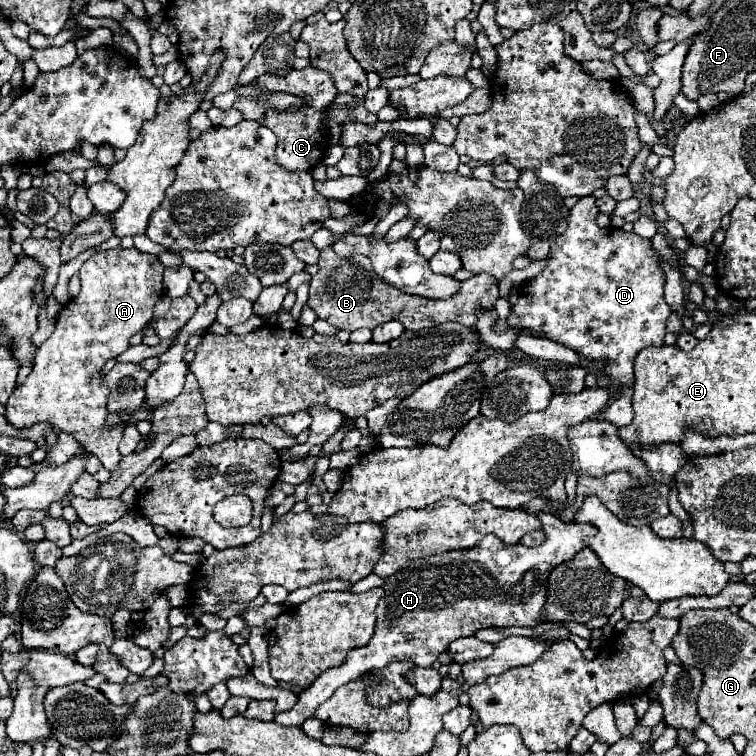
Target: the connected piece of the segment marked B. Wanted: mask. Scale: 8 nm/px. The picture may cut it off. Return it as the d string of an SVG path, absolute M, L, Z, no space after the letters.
M326 248L320 252L318 268L318 274L310 280L310 294L306 306L312 308L318 318L348 332L358 328L372 330L388 320L400 320L406 330L422 330L452 320L464 324L466 328L476 328L478 308L488 302L488 312L494 310L494 304L499 297L499 282L485 272L462 282L460 290L454 296L444 300L432 300L422 296L410 296L398 292L398 288L390 284L382 284L382 280L374 276L374 270L370 268L370 260L366 260L366 256L340 258L332 248Z

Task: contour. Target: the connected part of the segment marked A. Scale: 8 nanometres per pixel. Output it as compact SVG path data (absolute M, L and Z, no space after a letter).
M112 248L96 252L92 258L88 258L78 272L82 282L80 294L62 306L54 334L38 348L38 360L30 376L20 388L14 390L14 394L6 404L6 420L14 428L24 428L34 422L50 422L54 428L74 436L86 450L90 450L90 454L94 454L104 464L104 468L116 470L122 460L122 454L118 452L118 442L122 438L124 428L114 428L114 432L102 432L102 424L108 416L106 410L108 394L102 394L104 386L102 376L98 372L102 370L106 360L122 354L130 346L130 338L152 318L154 304L164 292L162 272L164 266L154 254L144 254L138 252L136 248L132 250Z

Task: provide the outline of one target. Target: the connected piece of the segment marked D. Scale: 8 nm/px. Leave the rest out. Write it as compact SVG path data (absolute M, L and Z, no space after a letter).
M594 196L578 200L570 210L568 230L556 238L550 248L550 260L546 270L532 278L520 292L518 302L514 304L508 322L516 328L530 328L546 332L554 342L560 342L590 360L604 360L604 374L612 380L612 386L618 390L616 402L610 402L604 410L596 414L600 420L608 420L616 426L630 424L632 420L632 396L634 396L634 374L632 362L634 356L648 346L662 346L666 334L666 320L670 316L670 306L664 300L664 268L658 260L658 254L652 246L652 240L642 238L634 232L624 232L620 228L598 228L596 216L599 209L594 204Z

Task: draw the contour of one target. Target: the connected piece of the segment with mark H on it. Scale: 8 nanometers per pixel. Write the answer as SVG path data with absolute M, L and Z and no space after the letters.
M546 512L533 513L540 520L542 530L546 532L546 540L538 548L526 548L522 544L504 544L496 536L484 536L482 542L476 548L470 550L454 550L444 552L438 556L432 556L428 562L420 562L414 568L398 572L398 576L390 576L384 586L384 596L378 604L378 624L374 630L374 636L370 644L362 648L354 648L348 652L348 658L342 666L324 670L310 688L298 694L298 702L292 710L286 710L282 714L274 716L274 722L280 726L302 726L302 722L310 716L314 716L314 710L318 704L328 700L338 686L344 686L364 672L372 668L384 668L392 660L414 660L422 668L430 668L436 658L446 650L446 646L462 636L472 636L478 628L492 628L492 626L536 626L540 624L540 610L546 600L546 580L550 576L550 570L556 568L560 562L570 560L576 552L584 548L584 540L588 536L594 536L598 532L592 524L578 524L578 522L562 522L552 514Z

